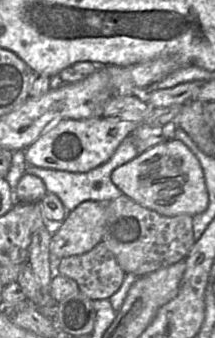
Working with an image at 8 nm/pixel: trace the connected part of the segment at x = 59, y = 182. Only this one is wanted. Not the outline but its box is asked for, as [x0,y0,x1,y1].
[25,136,138,212]

